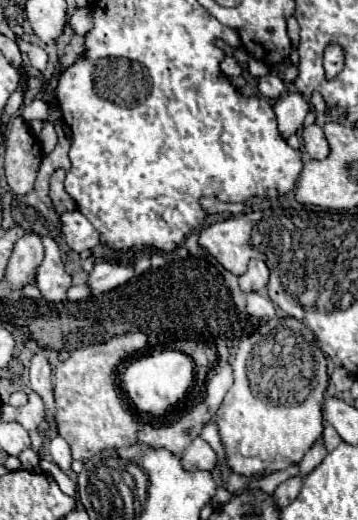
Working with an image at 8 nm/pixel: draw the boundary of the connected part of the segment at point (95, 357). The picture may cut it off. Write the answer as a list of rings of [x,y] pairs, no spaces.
[[[143,332],[113,336],[107,344],[91,344],[71,352],[71,356],[55,370],[55,404],[57,404],[57,432],[71,446],[75,460],[89,460],[95,452],[105,448],[121,448],[137,442],[139,422],[117,394],[115,378],[117,366],[123,358],[145,348],[147,336]]]

